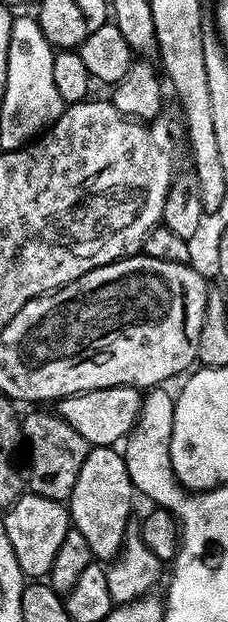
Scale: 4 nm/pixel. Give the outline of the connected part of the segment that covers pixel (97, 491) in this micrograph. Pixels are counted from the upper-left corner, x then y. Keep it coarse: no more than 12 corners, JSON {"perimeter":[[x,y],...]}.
{"perimeter":[[115,446],[92,447],[66,506],[97,560],[120,554],[134,515]]}

